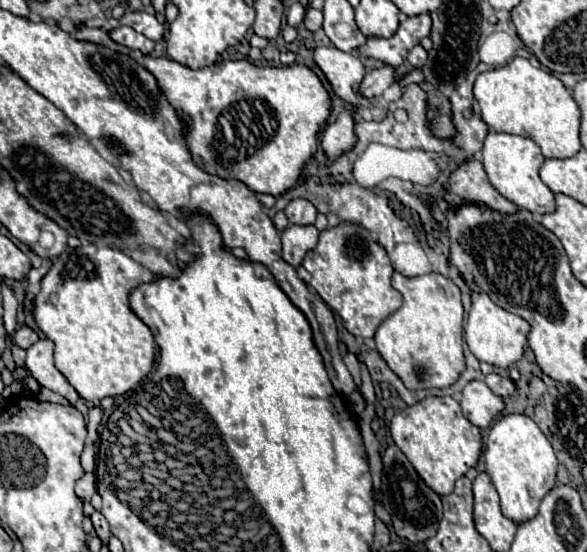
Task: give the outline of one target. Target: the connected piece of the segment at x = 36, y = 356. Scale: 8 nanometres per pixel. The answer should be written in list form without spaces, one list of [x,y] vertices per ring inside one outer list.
[[[41,337],[33,347],[27,349],[25,365],[41,387],[47,387],[63,395],[71,405],[79,401],[79,393],[69,385],[69,381],[53,365],[53,343],[49,339]]]

